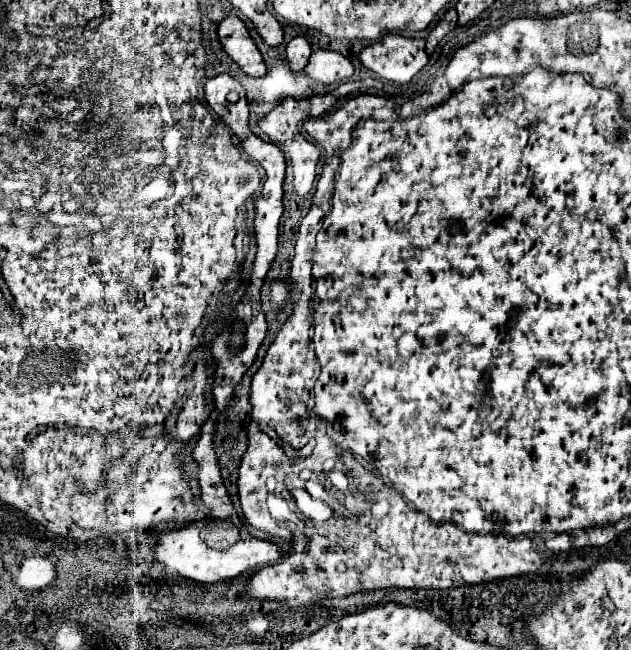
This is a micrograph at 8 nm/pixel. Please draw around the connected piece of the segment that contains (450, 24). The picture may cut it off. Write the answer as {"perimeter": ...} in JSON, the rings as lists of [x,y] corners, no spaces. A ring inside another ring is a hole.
{"perimeter":[[[449,13],[449,21],[447,19],[441,19],[433,29],[431,29],[431,33],[427,35],[427,45],[425,45],[425,51],[431,55],[433,53],[433,49],[437,47],[437,43],[449,33],[449,31],[453,31],[455,29],[455,25],[457,25],[457,19],[455,19],[455,13]]]}

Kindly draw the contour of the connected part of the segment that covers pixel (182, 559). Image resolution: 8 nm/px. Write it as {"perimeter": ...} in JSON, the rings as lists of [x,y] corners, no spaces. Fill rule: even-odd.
{"perimeter":[[[171,531],[168,533],[158,534],[159,545],[155,547],[155,557],[157,561],[165,563],[167,567],[175,569],[179,575],[199,581],[199,583],[217,583],[217,581],[227,581],[233,577],[239,577],[243,571],[249,569],[257,569],[263,565],[271,565],[275,561],[279,561],[283,557],[281,549],[275,547],[275,543],[265,541],[265,539],[257,539],[253,535],[241,535],[241,541],[225,551],[213,551],[209,549],[200,534],[189,534],[189,532]],[[185,541],[187,543],[181,543]]]}

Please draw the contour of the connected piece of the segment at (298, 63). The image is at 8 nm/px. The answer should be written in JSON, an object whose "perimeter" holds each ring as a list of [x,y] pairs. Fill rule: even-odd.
{"perimeter":[[[293,37],[287,43],[287,61],[293,71],[303,71],[305,63],[309,61],[311,55],[311,45],[305,37]]]}

